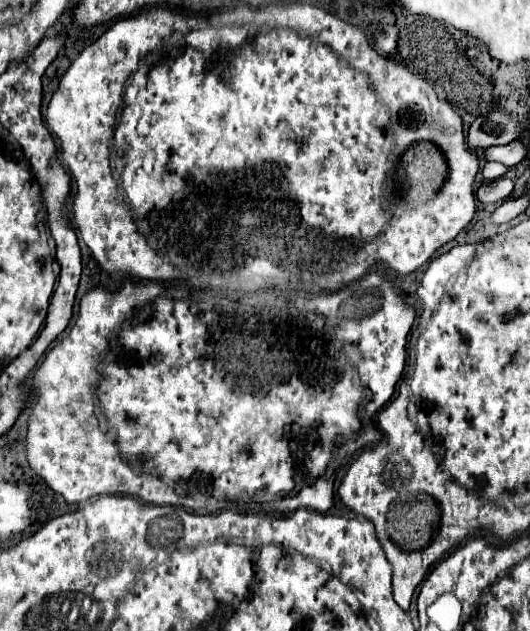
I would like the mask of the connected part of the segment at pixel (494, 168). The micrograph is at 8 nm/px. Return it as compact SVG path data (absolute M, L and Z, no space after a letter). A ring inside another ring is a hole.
M489 161L483 167L483 179L487 179L487 181L495 181L495 179L503 177L505 173L507 173L507 167L501 163L495 163L495 161Z

